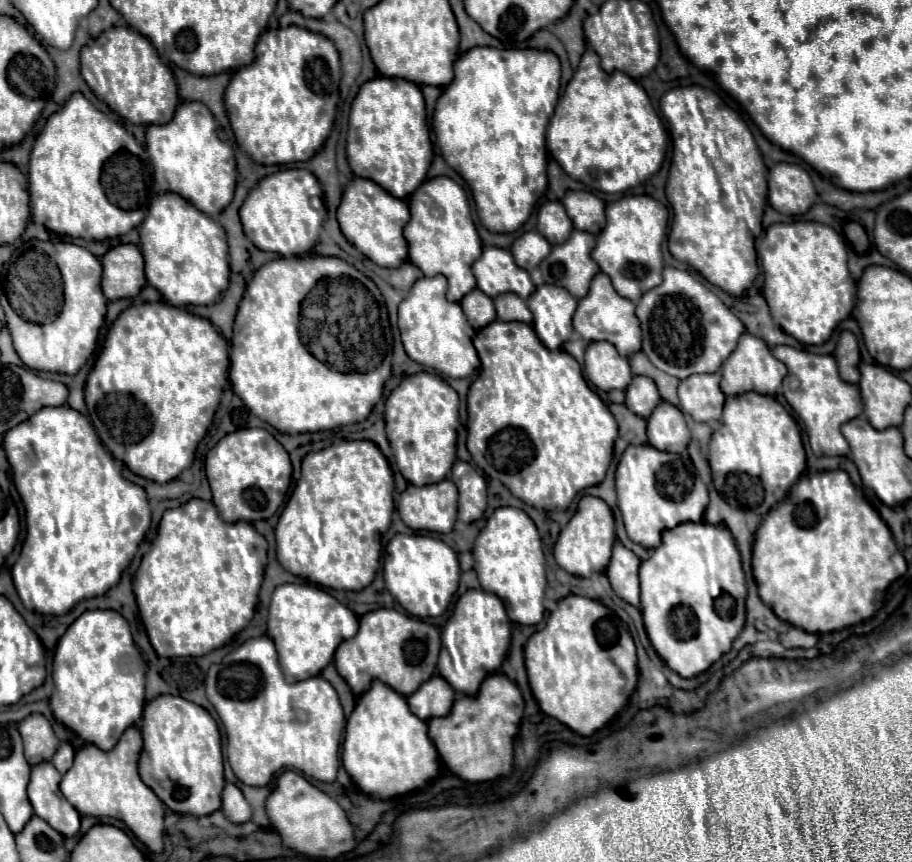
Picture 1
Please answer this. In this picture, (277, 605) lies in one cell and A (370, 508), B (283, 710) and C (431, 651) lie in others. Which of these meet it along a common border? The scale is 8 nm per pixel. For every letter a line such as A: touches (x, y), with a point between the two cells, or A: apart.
A: touches (314, 584)
B: touches (280, 666)
C: touches (345, 639)

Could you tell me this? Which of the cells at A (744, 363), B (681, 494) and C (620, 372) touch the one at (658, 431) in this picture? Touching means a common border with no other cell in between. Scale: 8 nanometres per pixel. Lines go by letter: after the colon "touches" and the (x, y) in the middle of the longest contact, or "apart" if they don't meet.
A: apart
B: touches (662, 450)
C: apart

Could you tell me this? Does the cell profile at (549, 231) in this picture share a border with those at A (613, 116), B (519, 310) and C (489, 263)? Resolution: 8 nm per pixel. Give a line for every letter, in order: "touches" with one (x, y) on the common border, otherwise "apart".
A: apart
B: apart
C: apart

